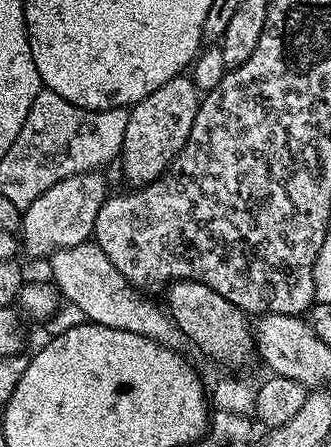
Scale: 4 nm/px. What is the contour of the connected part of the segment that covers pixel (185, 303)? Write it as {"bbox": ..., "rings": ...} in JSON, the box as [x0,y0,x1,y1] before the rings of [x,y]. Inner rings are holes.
{"bbox":[165,278,256,366],"rings":[[[192,278],[172,281],[166,290],[165,310],[188,343],[192,342],[201,353],[227,366],[243,366],[250,360],[251,354],[253,358],[256,353],[253,326],[250,321],[247,323],[248,315],[238,306]]]}

